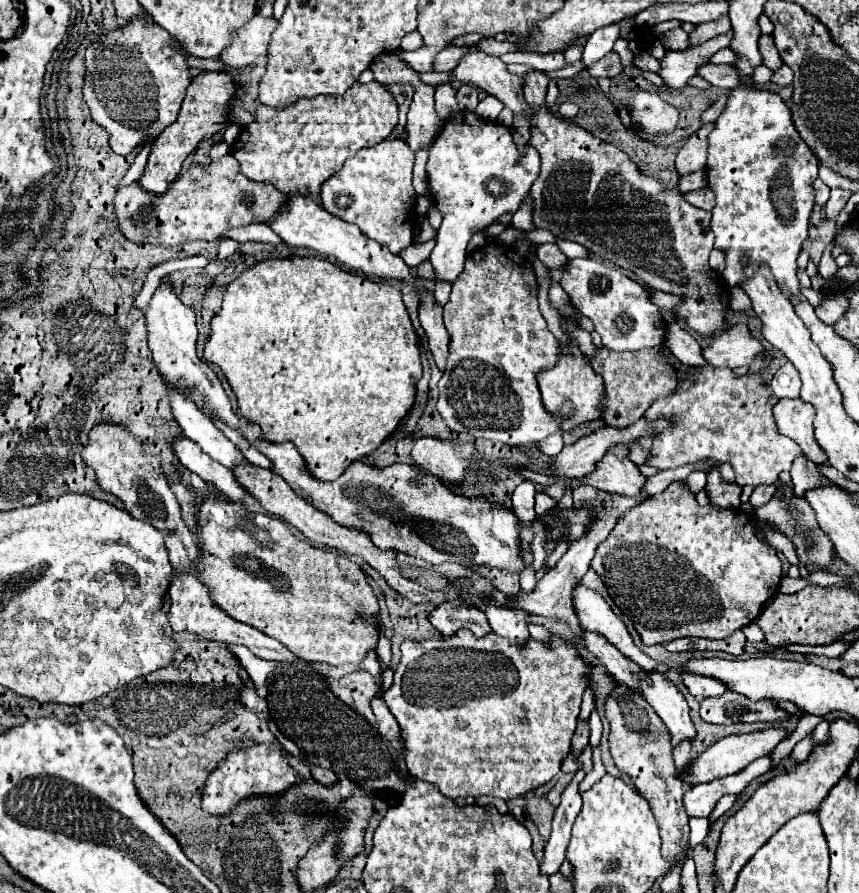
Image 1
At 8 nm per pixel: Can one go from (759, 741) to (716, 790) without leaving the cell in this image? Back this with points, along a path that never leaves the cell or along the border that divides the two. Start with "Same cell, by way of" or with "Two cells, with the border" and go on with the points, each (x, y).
Two cells, with the border (687, 787), (700, 786), (700, 784), (715, 782), (715, 779), (739, 774), (757, 759), (771, 756)

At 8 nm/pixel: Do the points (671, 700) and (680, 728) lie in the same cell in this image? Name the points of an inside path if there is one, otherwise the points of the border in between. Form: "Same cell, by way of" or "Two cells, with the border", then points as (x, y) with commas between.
Same cell, by way of (675, 714)

